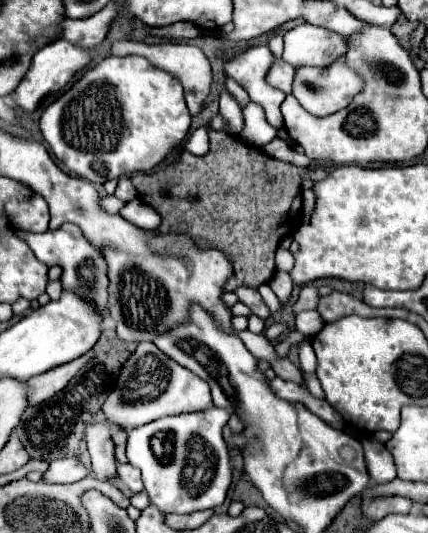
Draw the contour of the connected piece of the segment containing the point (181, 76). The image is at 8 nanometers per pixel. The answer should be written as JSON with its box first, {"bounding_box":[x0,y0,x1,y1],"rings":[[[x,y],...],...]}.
{"bounding_box":[111,41,213,117],"rings":[[[115,41],[111,47],[111,55],[143,55],[143,57],[151,59],[151,63],[169,71],[171,75],[175,75],[181,81],[181,85],[185,89],[185,101],[187,101],[189,113],[195,117],[201,111],[201,107],[209,95],[211,83],[213,83],[213,71],[211,71],[211,63],[209,63],[207,55],[199,47],[175,45],[175,43],[145,45],[145,43],[137,43],[137,41]]]}

